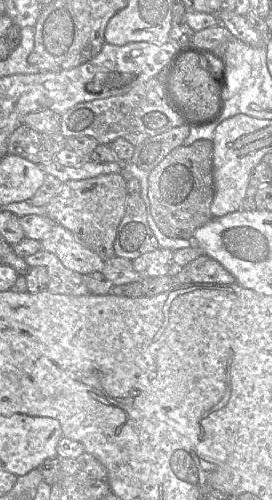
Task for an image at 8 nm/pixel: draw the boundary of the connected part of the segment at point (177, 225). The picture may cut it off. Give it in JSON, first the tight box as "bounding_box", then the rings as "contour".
{"bounding_box":[148,139,215,240],"contour":[[[199,139],[189,146],[173,149],[148,176],[148,197],[151,214],[160,231],[169,238],[192,240],[194,232],[213,219],[211,204],[215,194],[214,145],[208,139]]]}

